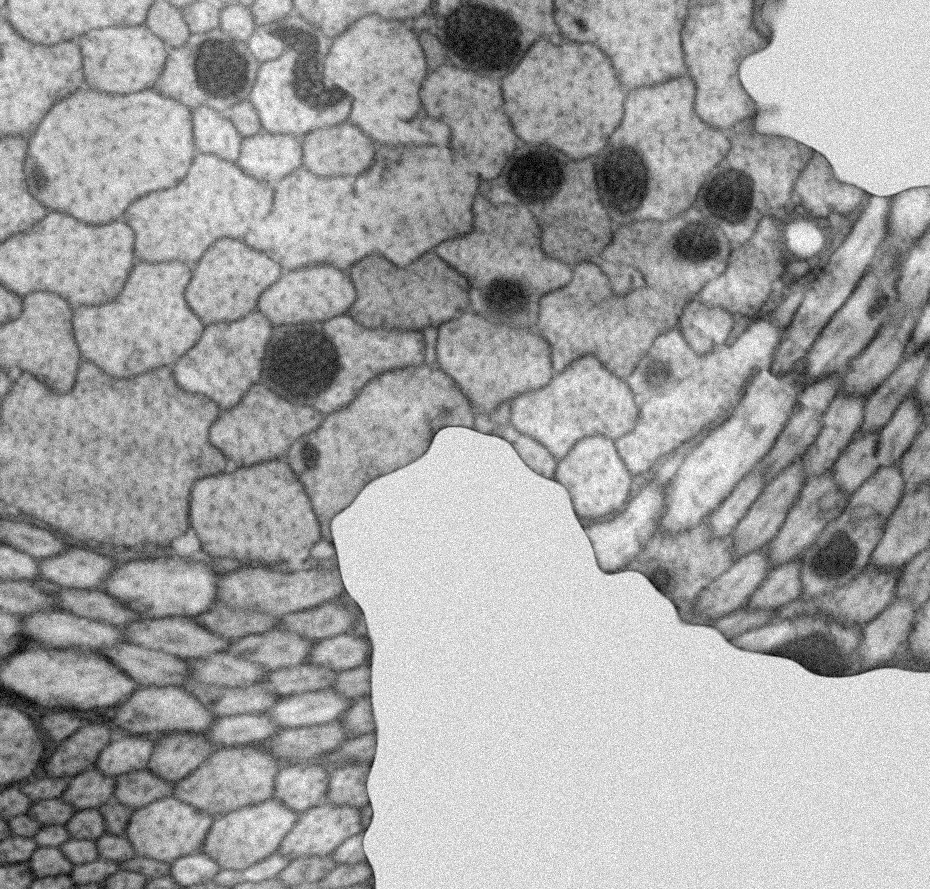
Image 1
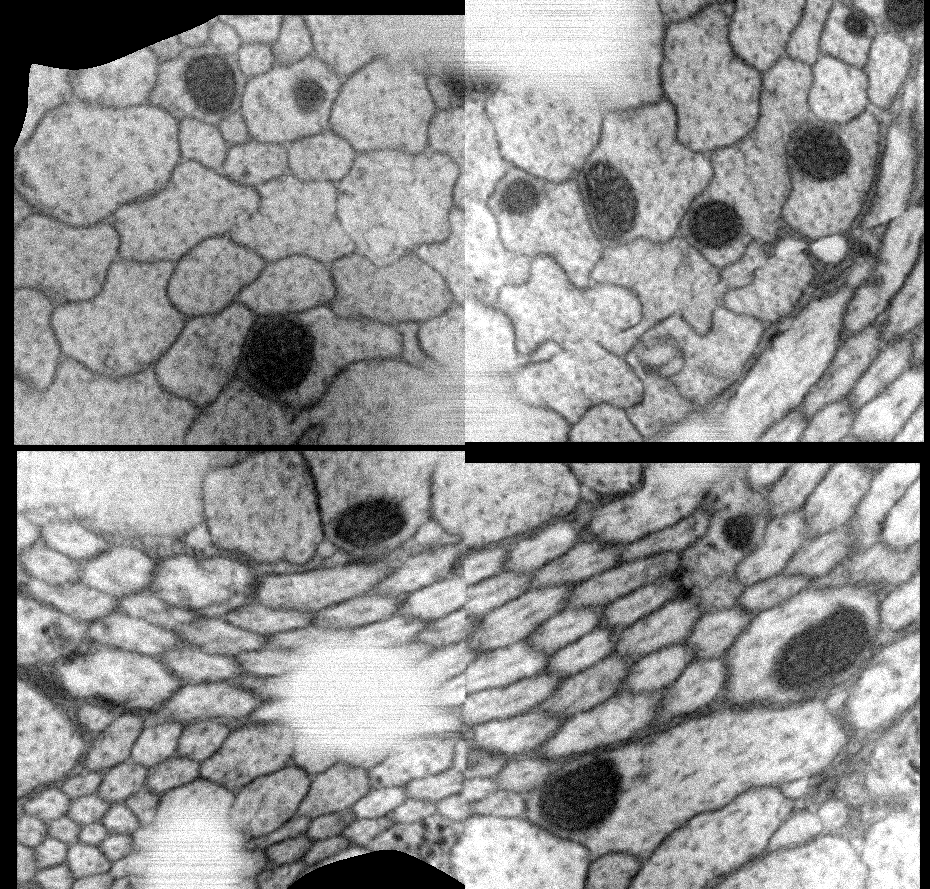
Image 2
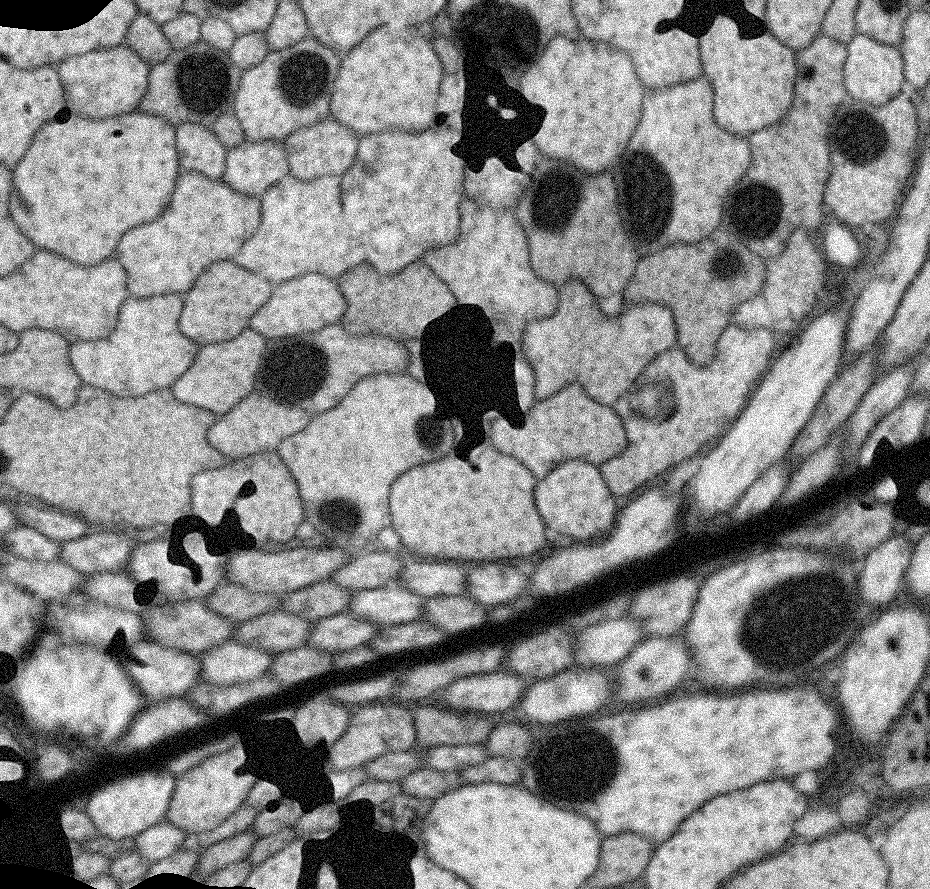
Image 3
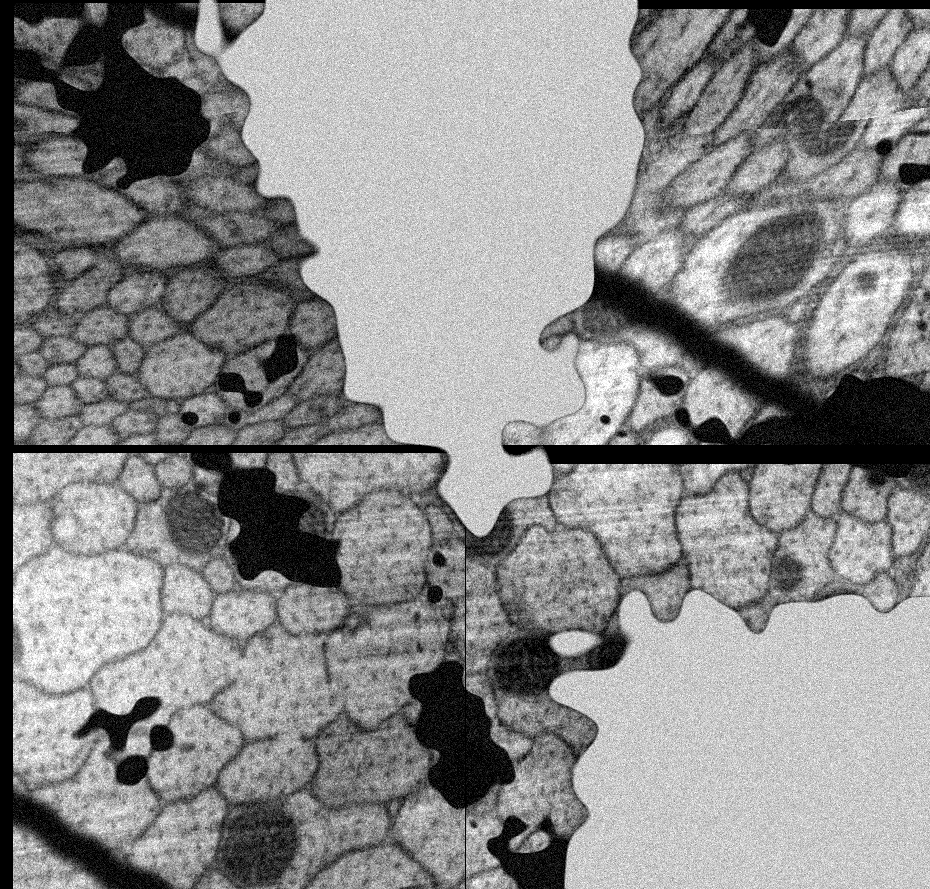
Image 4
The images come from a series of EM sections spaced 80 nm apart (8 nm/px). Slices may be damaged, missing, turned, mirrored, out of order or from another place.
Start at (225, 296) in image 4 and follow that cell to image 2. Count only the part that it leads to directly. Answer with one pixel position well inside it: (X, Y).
(252, 751)

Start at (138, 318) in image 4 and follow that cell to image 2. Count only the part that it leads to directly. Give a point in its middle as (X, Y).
(176, 772)

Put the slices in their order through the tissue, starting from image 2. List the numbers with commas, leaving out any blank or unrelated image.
2, 3, 1, 4

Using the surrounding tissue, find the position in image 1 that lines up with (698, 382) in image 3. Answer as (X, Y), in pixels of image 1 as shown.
(699, 363)

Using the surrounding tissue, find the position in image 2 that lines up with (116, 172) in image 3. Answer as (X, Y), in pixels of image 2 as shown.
(119, 157)

